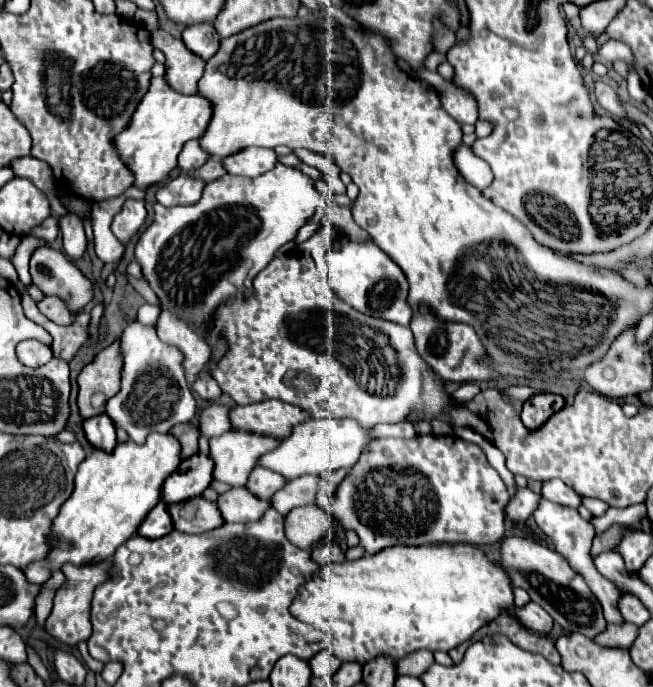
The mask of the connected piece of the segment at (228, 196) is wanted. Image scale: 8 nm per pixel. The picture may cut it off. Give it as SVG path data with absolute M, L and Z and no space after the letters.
M276 163L272 171L262 173L254 179L236 175L224 175L204 187L202 199L188 207L164 207L154 205L154 221L140 235L136 243L136 259L148 285L158 295L164 309L182 315L184 321L204 325L212 311L224 303L230 295L250 293L252 279L258 271L274 259L274 253L288 241L294 239L296 231L316 213L320 205L320 193L314 187L314 179L304 175L296 167Z

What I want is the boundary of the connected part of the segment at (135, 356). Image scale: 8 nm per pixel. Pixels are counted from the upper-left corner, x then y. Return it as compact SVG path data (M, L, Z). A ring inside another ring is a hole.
M130 321L122 333L120 355L122 387L118 395L106 403L106 413L116 427L124 429L134 443L142 445L148 431L168 433L174 425L192 421L196 413L196 401L180 367L182 355L176 351L176 347L160 343L156 337L156 327L146 327L138 321Z

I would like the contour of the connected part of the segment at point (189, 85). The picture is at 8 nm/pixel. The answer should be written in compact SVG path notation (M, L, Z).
M162 29L152 31L150 39L152 45L160 49L166 57L166 83L182 95L194 95L196 83L204 73L204 61L196 59L180 39L172 37Z

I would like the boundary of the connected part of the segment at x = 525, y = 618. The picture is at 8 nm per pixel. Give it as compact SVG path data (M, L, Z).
M528 603L526 607L518 609L514 607L518 619L524 623L524 627L532 629L534 633L540 633L540 635L548 635L552 631L552 625L554 625L554 619L544 611L540 609L536 603Z

